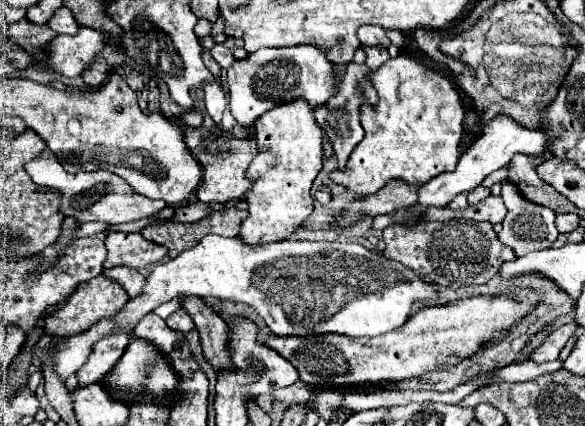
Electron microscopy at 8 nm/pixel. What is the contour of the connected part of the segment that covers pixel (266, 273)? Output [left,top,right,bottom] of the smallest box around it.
[45,236,437,380]

